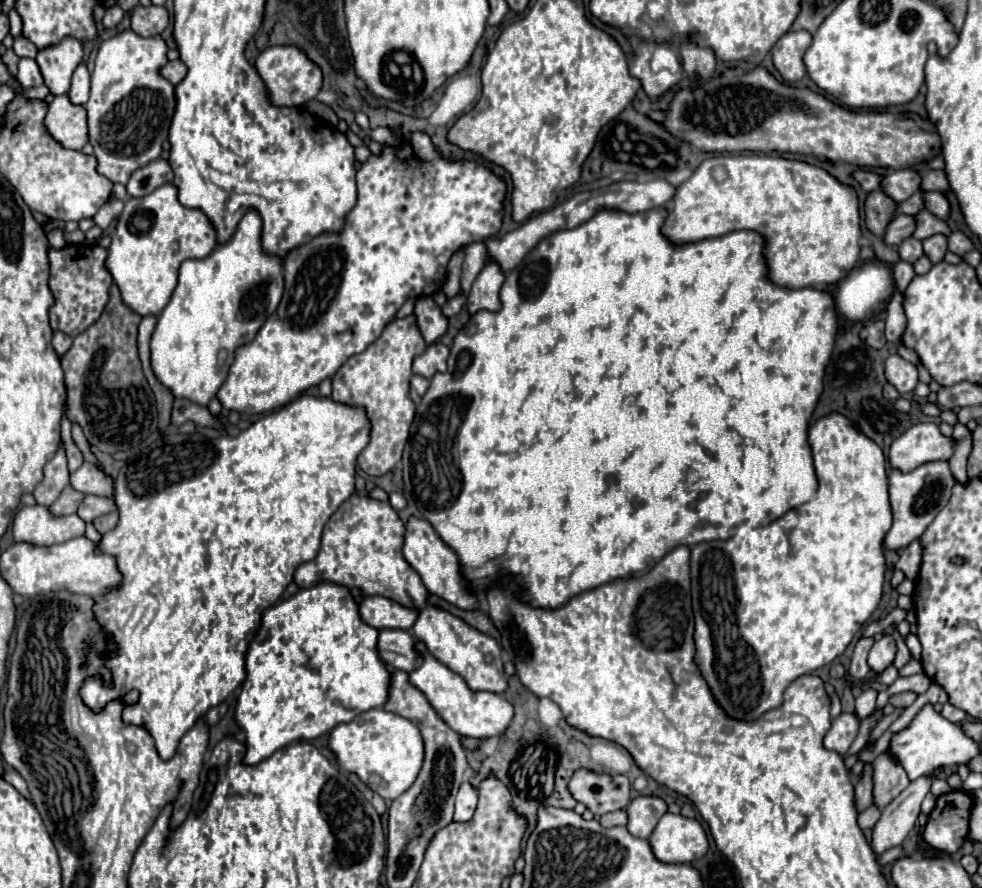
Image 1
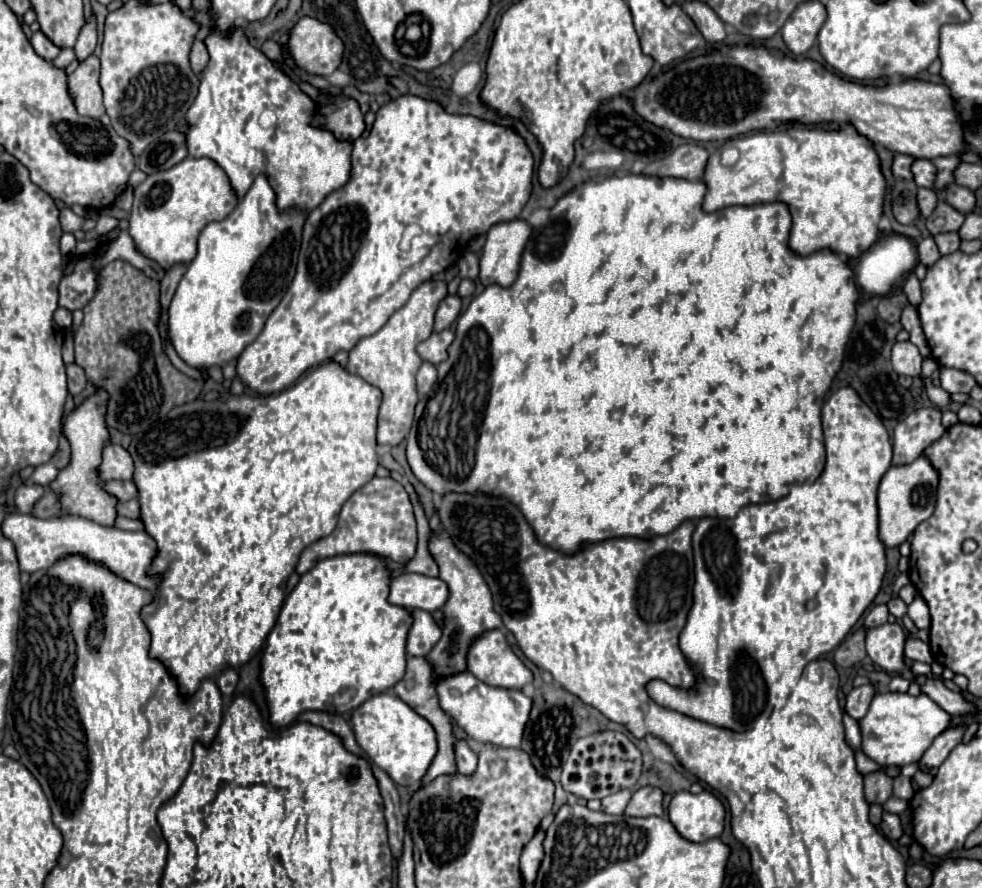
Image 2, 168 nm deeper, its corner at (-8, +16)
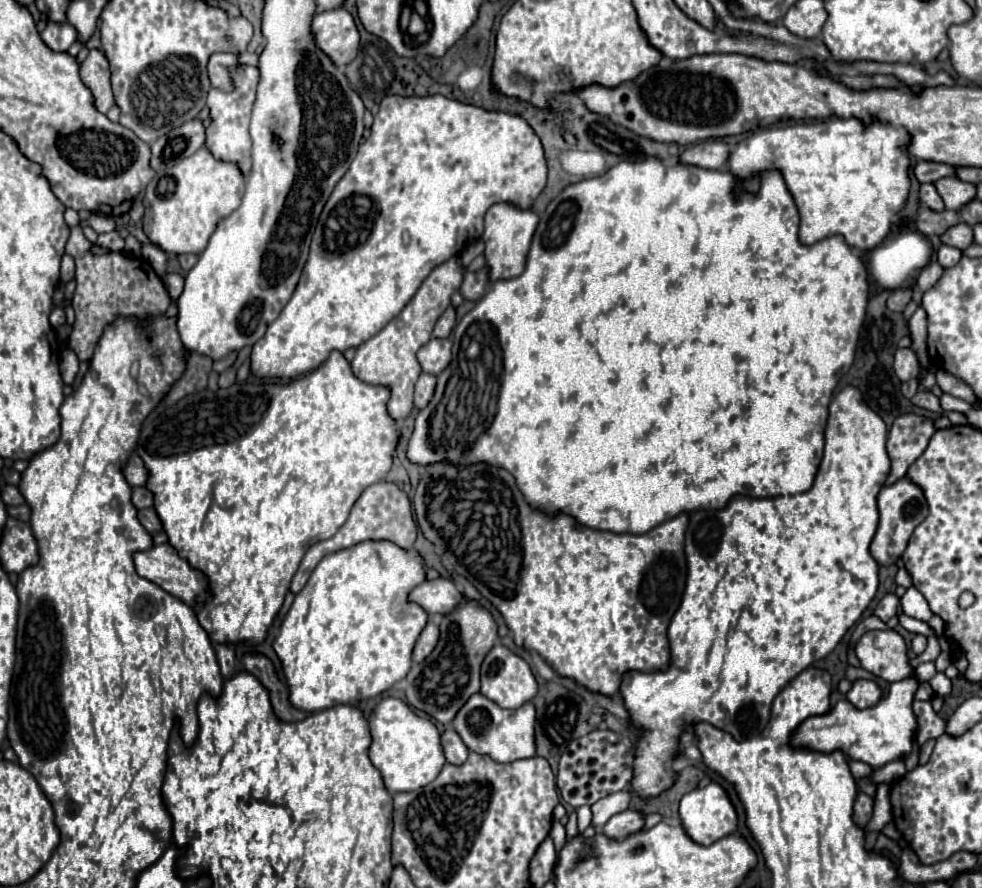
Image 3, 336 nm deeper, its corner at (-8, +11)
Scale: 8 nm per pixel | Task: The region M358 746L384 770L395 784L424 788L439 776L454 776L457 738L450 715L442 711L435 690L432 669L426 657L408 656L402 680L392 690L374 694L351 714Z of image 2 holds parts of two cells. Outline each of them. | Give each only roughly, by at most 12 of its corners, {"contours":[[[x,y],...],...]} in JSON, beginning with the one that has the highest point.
{"contours":[[[407,657],[392,692],[426,718],[438,748],[416,788],[457,773],[457,738],[426,657]],[[392,690],[351,714],[358,746],[416,788],[436,756],[430,722]]]}

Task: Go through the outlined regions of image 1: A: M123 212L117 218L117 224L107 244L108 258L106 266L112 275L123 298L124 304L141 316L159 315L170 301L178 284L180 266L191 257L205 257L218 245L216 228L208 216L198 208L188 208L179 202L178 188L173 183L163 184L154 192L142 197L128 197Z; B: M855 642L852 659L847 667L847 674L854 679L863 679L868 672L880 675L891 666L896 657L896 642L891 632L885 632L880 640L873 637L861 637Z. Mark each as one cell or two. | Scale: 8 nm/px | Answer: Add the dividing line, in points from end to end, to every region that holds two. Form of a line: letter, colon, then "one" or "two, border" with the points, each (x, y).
A: one
B: two, border (874, 640), (866, 657), (866, 662), (870, 669)

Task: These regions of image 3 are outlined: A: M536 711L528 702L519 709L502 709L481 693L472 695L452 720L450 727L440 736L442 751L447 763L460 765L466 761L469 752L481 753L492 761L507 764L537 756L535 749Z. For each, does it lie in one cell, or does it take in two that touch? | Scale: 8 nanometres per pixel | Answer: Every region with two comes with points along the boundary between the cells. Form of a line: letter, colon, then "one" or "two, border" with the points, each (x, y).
A: two, border (450, 727), (461, 739), (469, 751)

